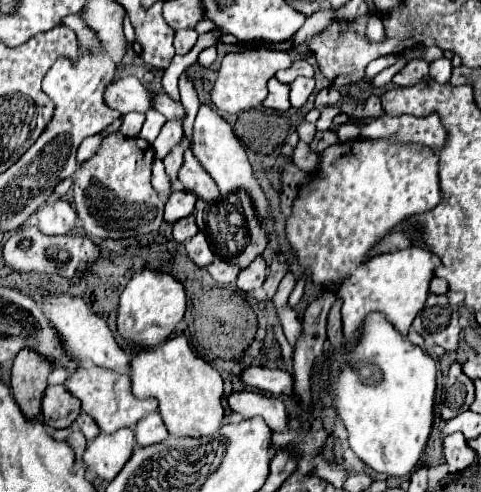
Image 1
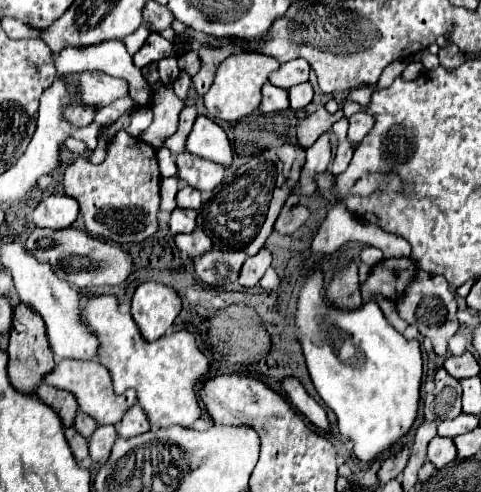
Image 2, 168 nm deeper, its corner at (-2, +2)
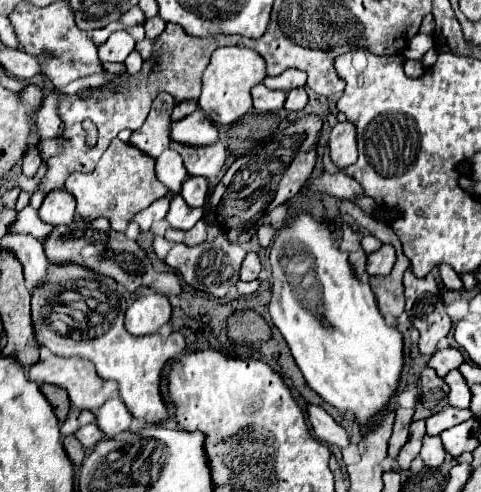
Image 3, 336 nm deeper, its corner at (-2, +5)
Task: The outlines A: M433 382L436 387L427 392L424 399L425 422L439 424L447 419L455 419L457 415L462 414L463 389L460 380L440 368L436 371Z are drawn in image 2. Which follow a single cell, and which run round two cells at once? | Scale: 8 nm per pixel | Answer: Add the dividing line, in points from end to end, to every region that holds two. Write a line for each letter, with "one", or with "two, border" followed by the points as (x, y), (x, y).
A: one

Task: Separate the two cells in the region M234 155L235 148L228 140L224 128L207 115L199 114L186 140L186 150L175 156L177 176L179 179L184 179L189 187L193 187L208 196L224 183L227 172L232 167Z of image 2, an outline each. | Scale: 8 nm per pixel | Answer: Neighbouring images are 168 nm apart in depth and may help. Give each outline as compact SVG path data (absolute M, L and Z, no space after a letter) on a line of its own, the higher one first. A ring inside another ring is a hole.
M204 114L197 115L186 140L186 150L202 159L223 165L227 172L232 167L235 155L235 148L228 140L224 128Z
M187 150L175 156L175 162L179 179L184 179L189 187L197 189L205 196L223 184L227 177L223 165L202 159Z

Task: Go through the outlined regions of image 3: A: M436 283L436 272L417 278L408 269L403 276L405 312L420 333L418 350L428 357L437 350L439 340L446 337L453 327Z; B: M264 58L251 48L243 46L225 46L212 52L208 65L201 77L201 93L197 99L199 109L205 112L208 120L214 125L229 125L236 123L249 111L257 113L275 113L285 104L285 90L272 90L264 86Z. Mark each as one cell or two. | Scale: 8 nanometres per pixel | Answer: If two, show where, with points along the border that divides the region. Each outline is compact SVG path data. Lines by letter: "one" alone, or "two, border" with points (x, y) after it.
A: one
B: two, border (262, 83), (257, 83), (249, 91), (253, 109)

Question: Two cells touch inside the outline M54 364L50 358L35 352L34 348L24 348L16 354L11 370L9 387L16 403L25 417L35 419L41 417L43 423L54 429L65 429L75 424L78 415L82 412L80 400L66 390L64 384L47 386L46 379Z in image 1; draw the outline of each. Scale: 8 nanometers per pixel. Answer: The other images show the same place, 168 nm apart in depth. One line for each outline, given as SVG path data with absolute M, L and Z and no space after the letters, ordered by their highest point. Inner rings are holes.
M24 348L16 354L9 387L25 417L35 419L41 416L46 379L53 367L53 361L35 352L34 348Z
M64 384L49 385L44 390L41 419L54 429L65 429L75 424L82 412L80 400L66 390Z

